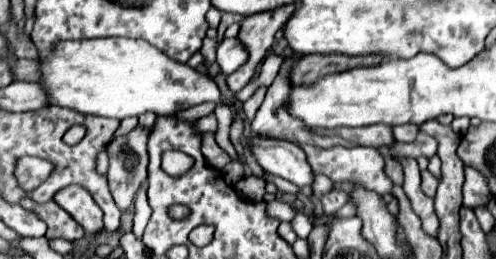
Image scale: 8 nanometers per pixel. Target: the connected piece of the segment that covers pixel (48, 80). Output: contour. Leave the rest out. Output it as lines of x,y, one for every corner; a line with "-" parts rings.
95,38
95,40
63,40
55,42
49,56
37,56
41,80
51,106
71,108
81,114
107,116
123,120
127,116
141,116
155,112
157,116
175,114
203,102
215,102
218,120
215,140
232,159
237,152
230,141
232,111
222,103
217,84
187,64
173,62
163,52
135,38

